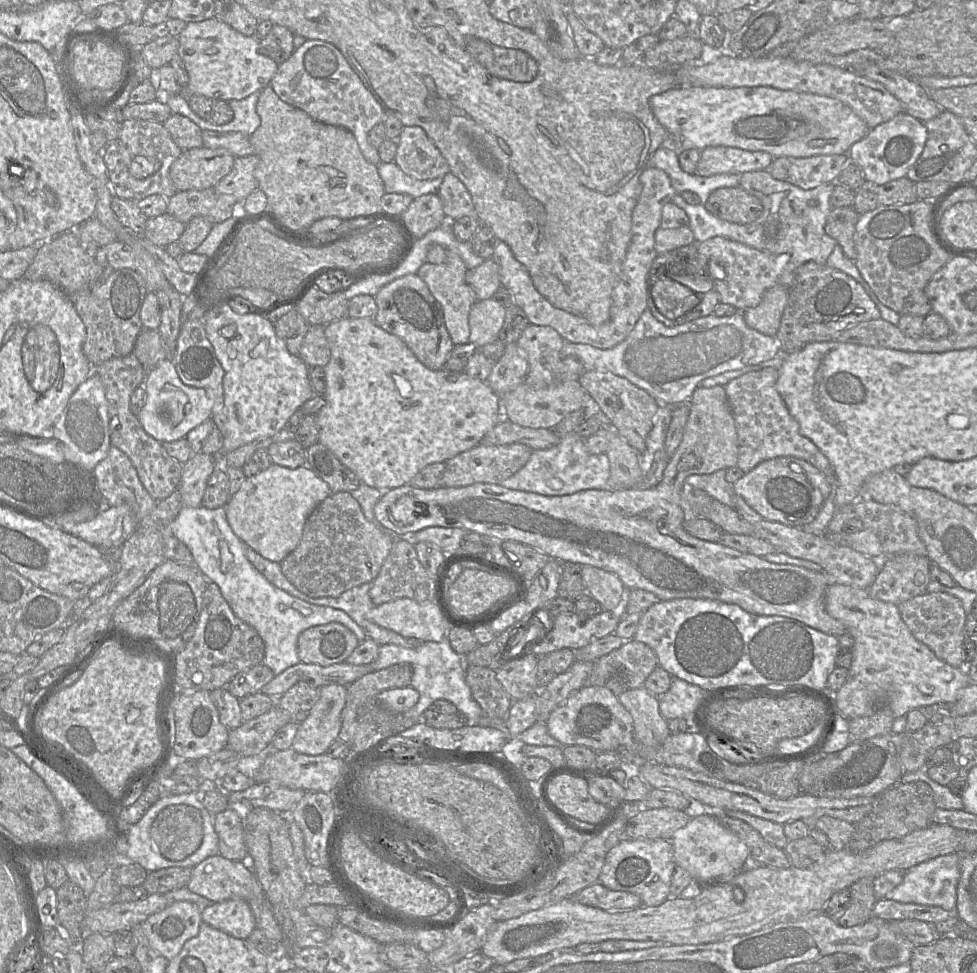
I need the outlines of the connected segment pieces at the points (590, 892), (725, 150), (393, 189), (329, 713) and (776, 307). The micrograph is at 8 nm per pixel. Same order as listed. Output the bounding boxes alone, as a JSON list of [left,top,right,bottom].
[[574,883,642,910],[695,146,773,177],[377,162,443,199],[291,684,347,754],[742,285,790,337]]

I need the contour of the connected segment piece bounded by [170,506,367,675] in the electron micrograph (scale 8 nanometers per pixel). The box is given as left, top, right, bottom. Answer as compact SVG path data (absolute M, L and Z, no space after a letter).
M182 507L170 529L190 550L198 570L209 582L217 584L234 614L260 635L265 645L263 664L274 675L301 662L297 652L298 637L310 627L336 622L351 630L359 642L367 639L364 630L344 611L311 605L272 585L247 559L242 541L227 521L225 507Z

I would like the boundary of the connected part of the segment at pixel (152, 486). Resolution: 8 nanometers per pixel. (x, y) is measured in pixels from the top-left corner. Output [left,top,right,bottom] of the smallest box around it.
[93,354,183,501]

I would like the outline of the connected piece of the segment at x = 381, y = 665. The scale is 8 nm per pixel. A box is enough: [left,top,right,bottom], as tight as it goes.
[370,636,504,729]

